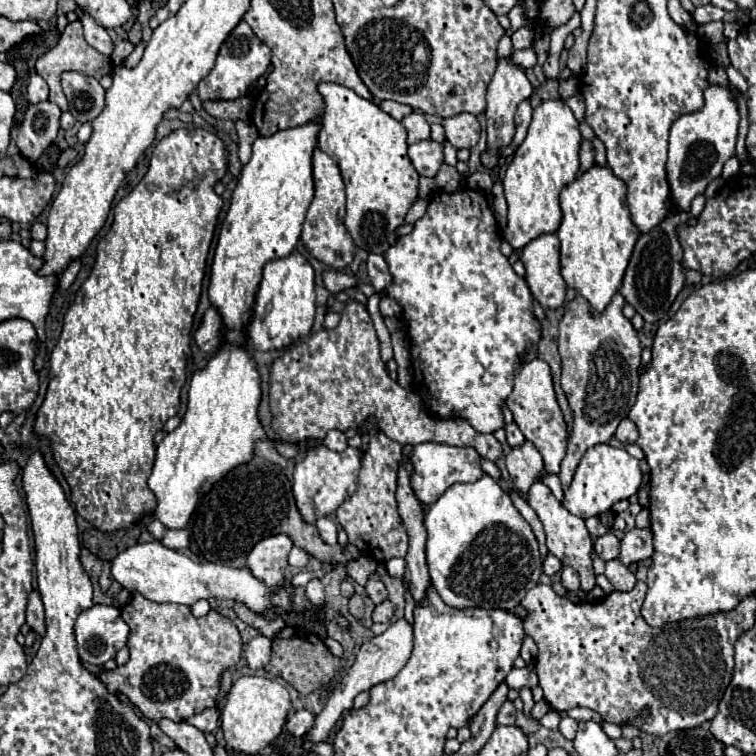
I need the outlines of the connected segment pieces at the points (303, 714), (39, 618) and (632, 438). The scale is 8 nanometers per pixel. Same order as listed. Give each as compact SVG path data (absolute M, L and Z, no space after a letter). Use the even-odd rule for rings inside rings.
M299 710L295 712L289 720L287 720L287 728L291 734L295 736L305 736L309 732L309 728L313 726L315 722L315 714L309 712L309 710Z
M33 590L29 594L29 602L27 602L27 624L37 632L37 634L45 634L45 614L43 614L43 602L37 590Z
M623 418L615 430L615 438L623 444L633 444L633 442L637 442L637 436L639 436L637 426L629 418Z

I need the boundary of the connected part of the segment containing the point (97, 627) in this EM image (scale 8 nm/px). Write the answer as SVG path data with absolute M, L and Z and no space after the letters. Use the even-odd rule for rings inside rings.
M95 604L87 610L83 610L75 622L75 636L77 636L77 650L85 664L103 666L107 660L115 658L115 654L127 644L129 638L129 626L121 618L121 610L117 606L107 604Z

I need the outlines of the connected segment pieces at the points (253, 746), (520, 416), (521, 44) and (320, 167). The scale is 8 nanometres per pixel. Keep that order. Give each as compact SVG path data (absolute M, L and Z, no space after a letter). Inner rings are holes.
M241 676L231 686L225 708L221 712L221 728L227 748L241 754L259 754L281 734L289 708L291 700L285 686L261 676Z
M533 358L531 362L527 362L521 372L515 378L515 386L511 396L507 398L507 408L513 412L515 416L515 424L519 426L519 430L525 434L525 438L539 450L539 454L543 456L545 468L549 474L559 474L559 464L565 458L565 450L567 450L567 426L563 420L563 412L557 404L555 398L555 390L553 390L553 378L551 378L551 370L549 364L543 362L541 358Z
M525 26L519 28L519 30L515 30L511 34L511 42L513 42L515 50L523 50L523 48L533 46L533 30L527 30Z
M319 148L313 152L313 178L315 178L315 198L307 210L301 240L313 258L317 258L319 262L325 262L329 268L341 270L347 264L351 264L355 256L355 244L343 224L345 188L343 188L339 166Z

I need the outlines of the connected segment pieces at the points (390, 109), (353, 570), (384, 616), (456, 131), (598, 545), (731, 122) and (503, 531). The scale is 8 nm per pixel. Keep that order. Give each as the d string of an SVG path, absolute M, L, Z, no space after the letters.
M381 100L381 110L383 112L387 112L389 116L393 116L395 120L401 120L403 116L407 116L407 114L411 114L411 112L415 112L411 106L405 104L399 104L399 102L393 102L393 100Z
M359 556L357 560L353 560L353 562L347 564L347 574L349 574L349 578L353 578L357 584L365 587L369 576L375 574L375 568L377 568L377 562L375 562L375 560L371 560L371 558L367 558L367 556Z
M389 600L377 604L375 610L373 610L373 622L385 622L385 624L389 624L391 620L393 620L393 604Z
M457 114L451 118L445 118L445 138L455 146L455 148L473 148L479 142L481 126L473 114Z
M613 532L601 536L595 540L595 550L605 562L609 562L609 560L619 556L619 538Z
M709 86L705 90L705 106L703 106L703 110L699 110L695 114L685 114L685 116L675 120L675 124L671 126L671 134L669 134L669 158L667 158L669 200L671 200L675 210L669 212L669 214L689 212L693 198L703 194L705 188L709 186L709 182L721 176L723 164L735 154L737 126L739 126L739 112L737 112L735 94L731 92L731 88L723 88L723 86Z
M485 474L473 484L453 484L441 498L425 512L427 528L427 564L431 582L445 604L455 608L503 608L515 610L523 596L539 582L543 572L537 538L527 520L517 512L509 494Z

